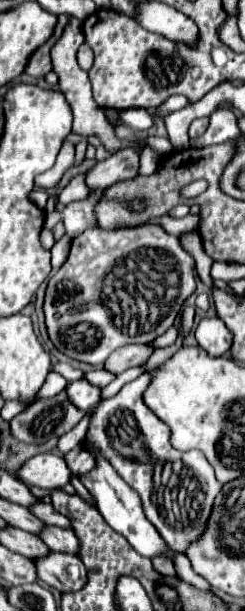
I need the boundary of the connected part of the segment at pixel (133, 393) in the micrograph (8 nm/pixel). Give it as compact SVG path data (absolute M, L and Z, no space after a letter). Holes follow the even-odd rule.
M143 373L135 381L127 383L115 397L97 403L95 413L91 417L87 437L91 437L91 441L95 441L95 447L99 449L99 453L103 453L103 457L107 457L107 461L115 467L115 471L139 493L141 501L143 501L145 517L153 521L155 529L161 533L161 537L167 541L167 545L171 545L173 551L185 555L187 547L203 535L207 519L213 509L213 499L219 495L223 485L215 479L213 467L203 457L203 453L199 453L195 449L191 449L191 451L173 449L173 445L169 441L171 429L163 421L159 421L155 417L155 413L151 413L151 409L147 409L147 405L143 405L143 391L147 389L149 381L151 381L149 375ZM165 461L181 461L195 473L195 477L199 477L199 481L203 481L203 489L207 489L207 501L203 503L203 513L199 513L199 519L197 519L199 529L171 529L163 521L159 509L155 509L155 503L151 501L151 473L157 463L165 463Z

